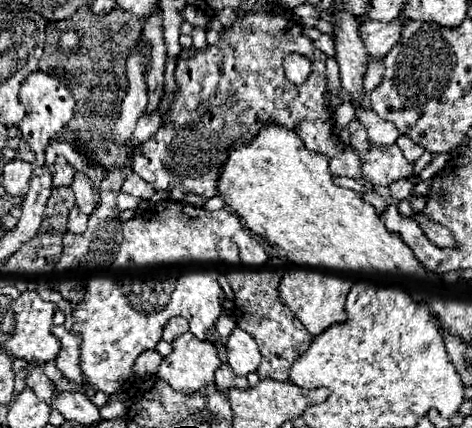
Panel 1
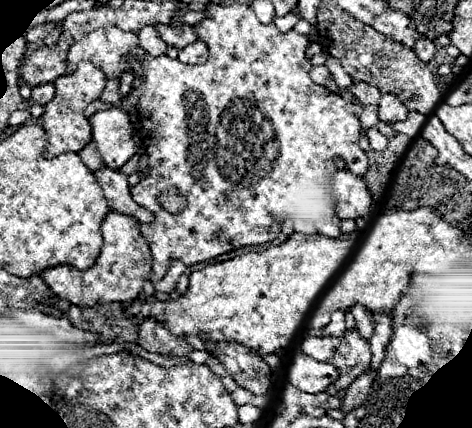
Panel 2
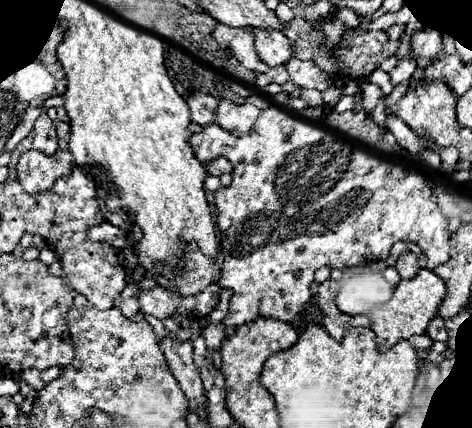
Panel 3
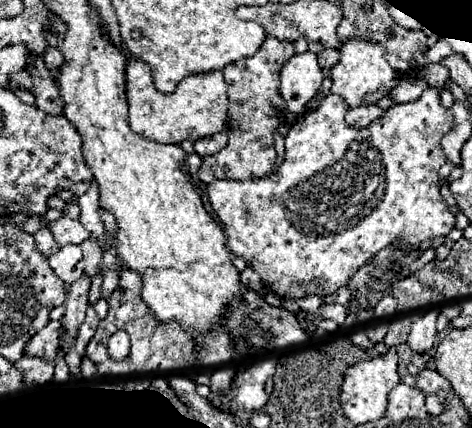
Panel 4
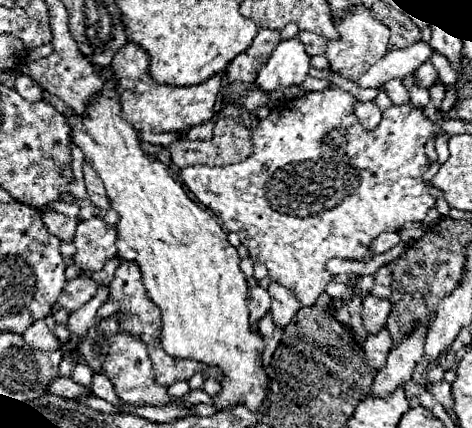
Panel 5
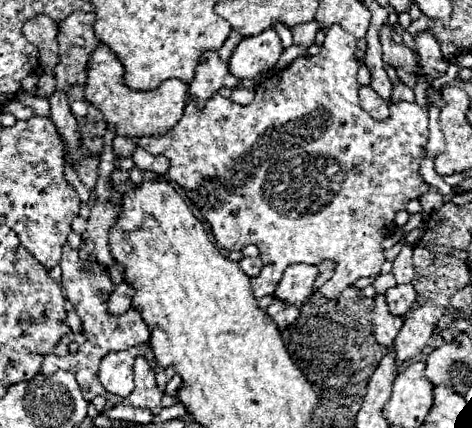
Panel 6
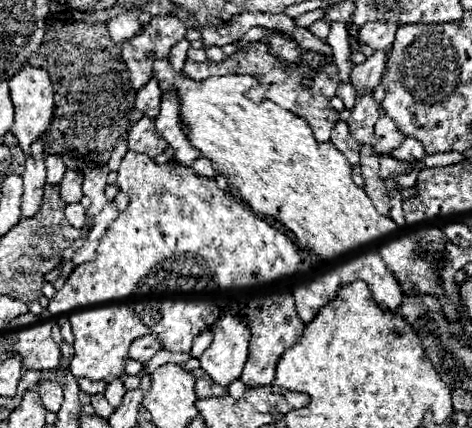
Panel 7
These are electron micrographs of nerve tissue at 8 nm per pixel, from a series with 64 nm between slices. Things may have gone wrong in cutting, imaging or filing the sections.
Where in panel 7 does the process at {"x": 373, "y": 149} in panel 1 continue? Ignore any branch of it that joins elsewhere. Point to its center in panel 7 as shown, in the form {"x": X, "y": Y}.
{"x": 389, "y": 166}

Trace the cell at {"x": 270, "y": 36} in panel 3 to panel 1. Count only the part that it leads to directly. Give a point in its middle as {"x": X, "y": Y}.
{"x": 87, "y": 201}

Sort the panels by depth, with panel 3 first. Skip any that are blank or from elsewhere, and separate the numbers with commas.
3, 6, 2, 5, 7, 4, 1

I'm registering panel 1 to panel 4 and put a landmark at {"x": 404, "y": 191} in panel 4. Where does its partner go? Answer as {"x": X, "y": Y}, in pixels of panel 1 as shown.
{"x": 100, "y": 287}

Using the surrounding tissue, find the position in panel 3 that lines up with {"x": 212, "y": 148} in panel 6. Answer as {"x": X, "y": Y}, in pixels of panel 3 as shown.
{"x": 271, "y": 264}

